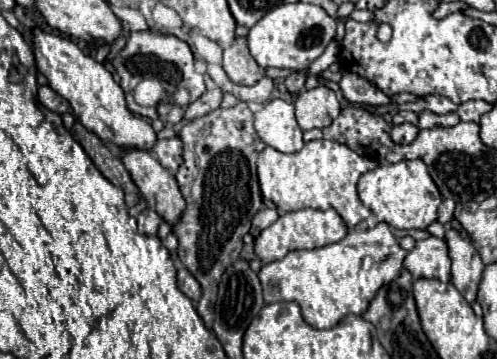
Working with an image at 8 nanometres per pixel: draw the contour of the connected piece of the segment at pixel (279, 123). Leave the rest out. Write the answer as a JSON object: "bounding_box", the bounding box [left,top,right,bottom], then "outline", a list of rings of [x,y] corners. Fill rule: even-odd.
{"bounding_box":[254,99,302,153],"outline":[[[284,99],[268,101],[256,115],[254,127],[260,139],[280,153],[296,153],[302,149],[302,129],[294,117],[294,105]]]}

